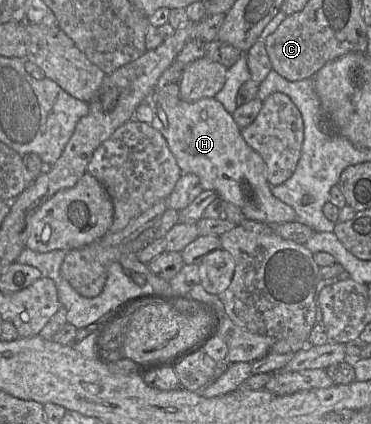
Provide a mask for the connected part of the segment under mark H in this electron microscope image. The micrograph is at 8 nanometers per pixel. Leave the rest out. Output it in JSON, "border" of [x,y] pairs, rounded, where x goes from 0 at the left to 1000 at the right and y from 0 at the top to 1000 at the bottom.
{"border":[[[415,215],[396,226],[394,238],[412,262],[407,300],[420,304],[447,330],[456,354],[474,375],[491,410],[523,410],[542,432],[547,448],[574,448],[585,465],[636,483],[668,519],[706,524],[722,531],[792,524],[798,502],[728,450],[720,425],[720,392],[706,370],[655,328],[650,304],[636,295],[625,271],[580,231],[544,231],[526,241],[499,241],[488,233],[437,233]]]}

